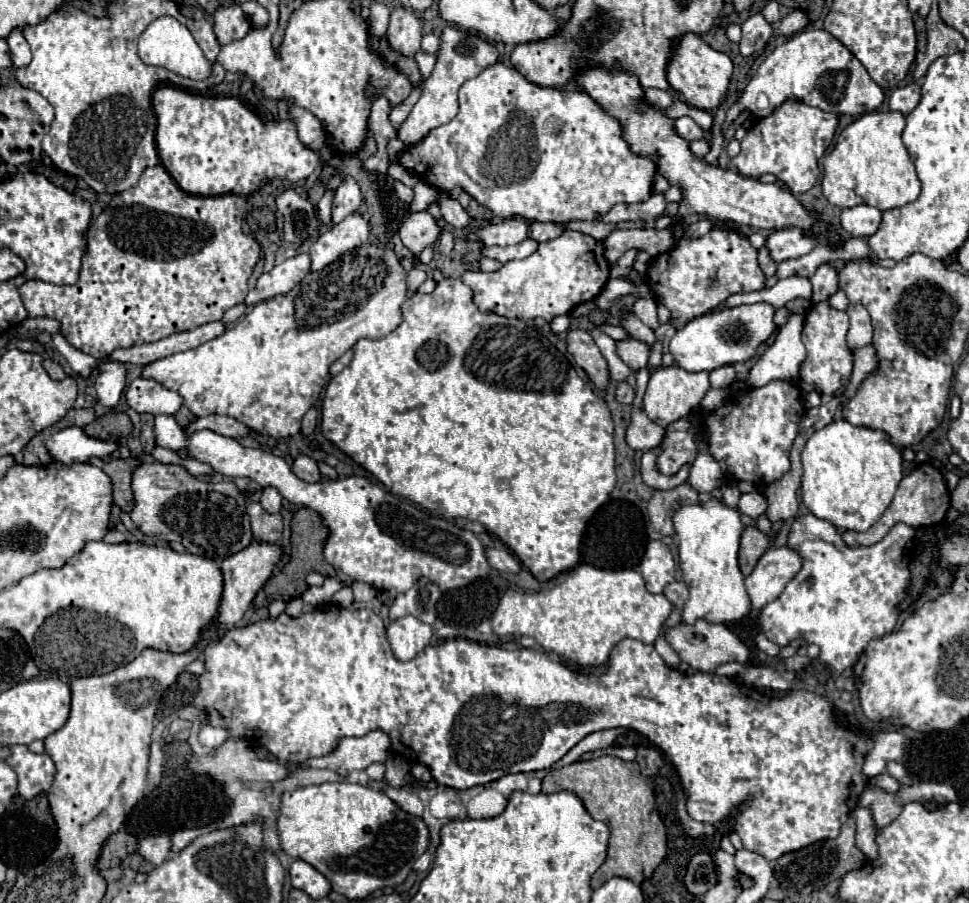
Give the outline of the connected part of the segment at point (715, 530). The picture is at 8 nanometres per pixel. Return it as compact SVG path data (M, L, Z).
M709 498L707 502L679 506L673 514L673 524L679 538L679 568L689 588L689 600L683 606L681 618L687 624L693 624L693 620L701 616L715 624L733 624L745 618L749 614L749 596L737 562L739 538L745 528L739 510L727 506L719 498Z

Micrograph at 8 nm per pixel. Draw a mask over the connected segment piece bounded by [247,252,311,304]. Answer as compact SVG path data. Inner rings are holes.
M299 252L297 256L277 264L271 272L265 272L257 280L257 286L247 294L247 304L257 304L277 294L289 292L293 286L297 286L303 280L309 268L311 268L309 252Z

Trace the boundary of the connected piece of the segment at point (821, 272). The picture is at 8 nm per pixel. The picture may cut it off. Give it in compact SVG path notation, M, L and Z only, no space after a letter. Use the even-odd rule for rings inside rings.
M821 264L809 280L813 284L813 292L815 292L813 300L815 302L823 302L833 292L837 292L837 272L831 264Z

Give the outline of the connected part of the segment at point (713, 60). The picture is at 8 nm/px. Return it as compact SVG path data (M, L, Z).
M685 34L679 40L679 44L675 44L675 50L667 68L667 80L673 86L673 90L683 94L683 100L687 104L699 110L707 110L707 112L719 108L729 90L731 76L733 76L731 58L723 52L713 50L697 34Z

